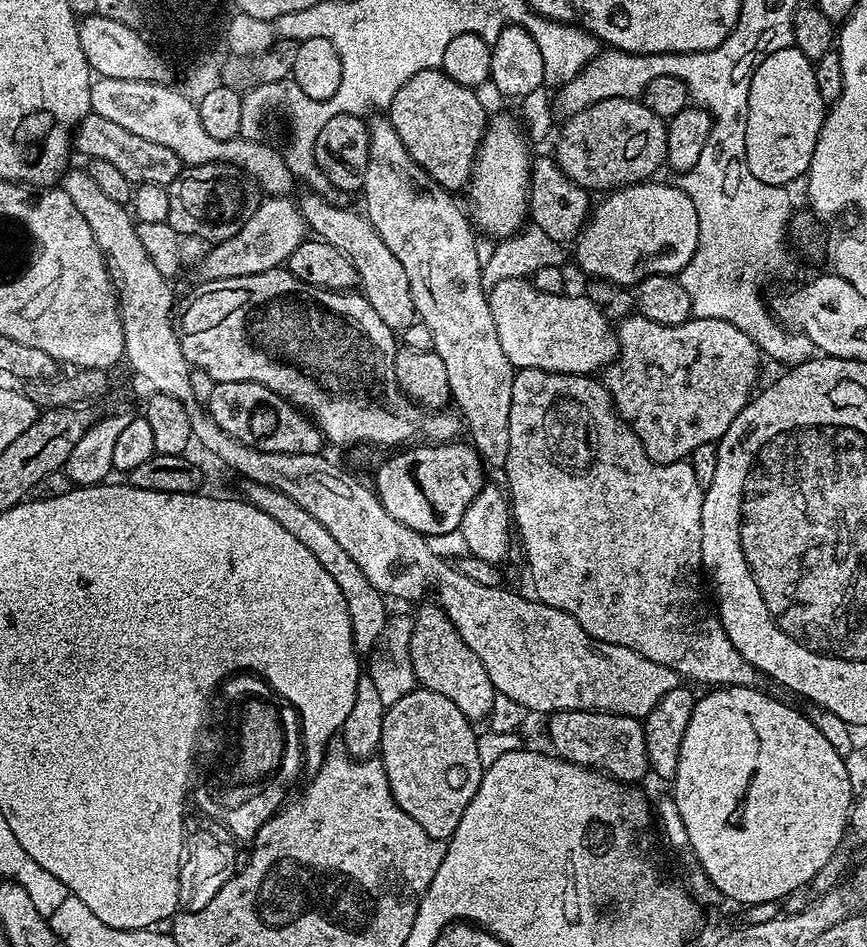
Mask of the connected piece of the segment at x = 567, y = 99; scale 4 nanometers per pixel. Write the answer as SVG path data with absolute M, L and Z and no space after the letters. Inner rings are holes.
M605 47L601 49L574 79L559 85L555 91L557 93L553 93L550 103L553 119L563 122L582 109L610 98L637 99L641 97L650 82L658 77L668 76L668 60L676 60L676 52L658 55L634 55L617 48Z

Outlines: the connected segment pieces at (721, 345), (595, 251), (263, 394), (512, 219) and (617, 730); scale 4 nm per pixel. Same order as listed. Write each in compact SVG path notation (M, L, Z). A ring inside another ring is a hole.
M633 314L619 321L615 334L619 351L616 359L603 369L602 383L612 395L612 407L636 432L654 462L688 460L698 446L719 442L726 430L730 430L730 422L738 418L754 395L762 361L760 348L738 326L722 318L693 318L678 326L666 326Z
M641 182L639 184L629 184L618 189L609 191L608 196L600 205L591 209L588 217L588 223L584 225L583 230L574 241L576 247L576 264L585 272L585 277L595 278L597 280L607 280L609 284L617 286L635 286L640 281L650 278L651 276L676 276L690 262L690 258L696 253L698 246L698 214L694 210L694 202L690 202L687 194L680 189L675 183L672 184L652 184L656 182Z
M222 382L214 386L214 394L206 401L206 409L214 422L232 438L260 451L286 454L317 454L321 451L320 429L289 400L284 400L258 382Z
M493 115L489 119L484 129L484 137L480 139L476 160L472 163L472 175L466 185L466 193L468 192L469 198L476 203L470 208L471 219L475 227L481 233L484 231L483 235L488 238L515 235L525 226L528 216L529 141L517 117L513 116Z
M566 710L551 713L547 720L551 751L561 760L568 760L583 768L595 768L613 780L622 780L631 785L640 782L636 780L642 779L644 775L649 775L644 725L637 717L613 712Z

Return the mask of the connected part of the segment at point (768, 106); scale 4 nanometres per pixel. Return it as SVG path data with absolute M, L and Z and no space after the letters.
M779 48L777 52L771 52L760 65L754 70L752 81L750 82L750 98L748 99L748 117L746 118L746 162L750 174L754 174L754 178L758 178L758 182L766 182L767 184L779 184L781 186L791 185L791 180L796 180L807 173L812 155L814 154L814 146L818 142L818 134L824 125L826 115L826 101L822 98L822 94L818 90L818 78L816 77L816 69L813 61L806 58L806 54L802 54L797 48Z

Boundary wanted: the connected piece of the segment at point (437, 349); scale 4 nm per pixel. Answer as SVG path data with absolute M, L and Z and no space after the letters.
M387 115L373 116L376 117L367 121L368 161L362 189L363 211L374 230L381 235L383 242L386 242L386 246L406 270L419 323L430 330L433 351L440 356L446 367L453 403L457 404L455 407L466 423L466 430L469 430L471 436L470 442L480 455L487 479L494 484L507 485L504 468L506 454L509 453L510 399L516 370L502 351L494 318L488 306L488 294L480 281L478 236L474 231L473 221L465 209L463 212L456 205L456 200L452 197L455 195L441 184L433 182L428 177L428 172L422 170L422 166L418 166L414 158L410 158L406 146L402 146L402 138L398 138L398 130L394 130Z

